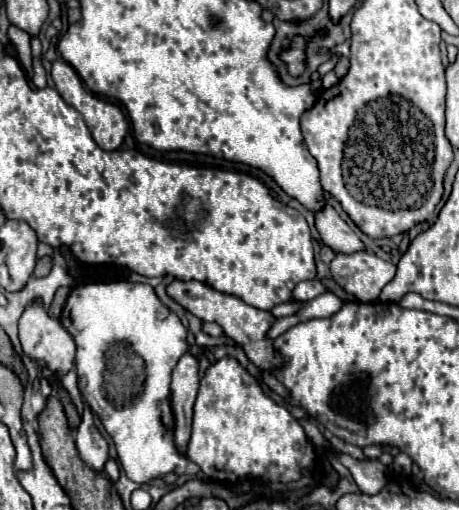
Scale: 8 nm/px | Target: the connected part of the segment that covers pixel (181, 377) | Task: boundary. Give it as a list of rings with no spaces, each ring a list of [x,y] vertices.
[[[186,353],[172,373],[170,401],[176,417],[176,437],[174,443],[180,453],[186,453],[192,425],[192,405],[198,393],[198,359],[192,353]]]

